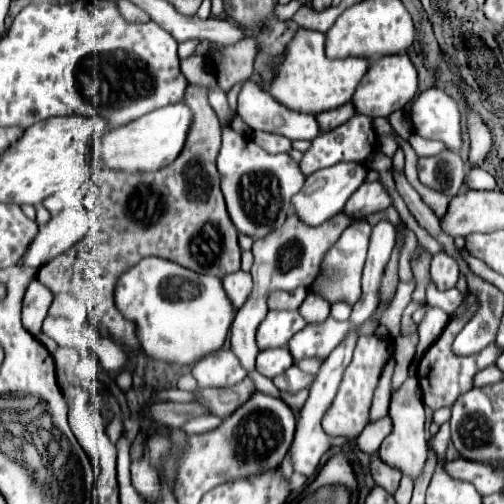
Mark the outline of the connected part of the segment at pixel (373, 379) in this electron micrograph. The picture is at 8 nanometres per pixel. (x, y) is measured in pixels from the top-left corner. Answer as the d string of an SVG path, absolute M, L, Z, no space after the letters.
M372 334L372 336L358 338L352 362L348 364L348 368L342 374L338 394L322 418L322 428L326 434L356 438L364 430L364 426L370 420L370 406L372 406L374 390L376 390L380 374L382 374L386 362L392 358L392 354L394 354L394 340L390 336L380 338L380 336Z

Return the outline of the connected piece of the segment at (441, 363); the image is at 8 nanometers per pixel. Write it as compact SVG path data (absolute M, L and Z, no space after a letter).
M474 302L474 304L470 304L470 308L468 308L464 314L452 318L452 320L448 322L448 326L444 328L444 332L440 334L440 338L426 350L426 354L424 354L422 360L418 362L418 372L416 372L416 376L418 376L418 384L420 384L420 390L422 390L424 404L426 404L430 410L452 408L454 402L456 402L456 398L458 398L460 394L464 394L464 392L468 392L468 390L474 388L474 376L476 376L480 370L484 370L486 366L494 364L494 362L498 360L498 356L502 354L502 348L498 348L496 342L488 344L484 350L480 350L478 354L472 354L472 356L454 356L454 354L452 354L452 350L450 350L452 340L454 340L456 334L464 328L464 324L476 314L478 308L480 308L480 302Z

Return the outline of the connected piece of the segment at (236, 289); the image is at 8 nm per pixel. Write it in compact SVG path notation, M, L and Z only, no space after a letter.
M238 270L236 274L224 276L224 278L222 278L222 286L224 286L226 296L228 296L228 300L232 302L234 310L238 310L238 308L244 304L244 300L248 298L250 290L252 290L252 278L250 278L248 272Z

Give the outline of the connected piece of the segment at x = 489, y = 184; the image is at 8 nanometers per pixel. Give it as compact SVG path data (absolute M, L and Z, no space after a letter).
M472 168L466 176L466 186L474 190L496 190L496 180L482 168Z

